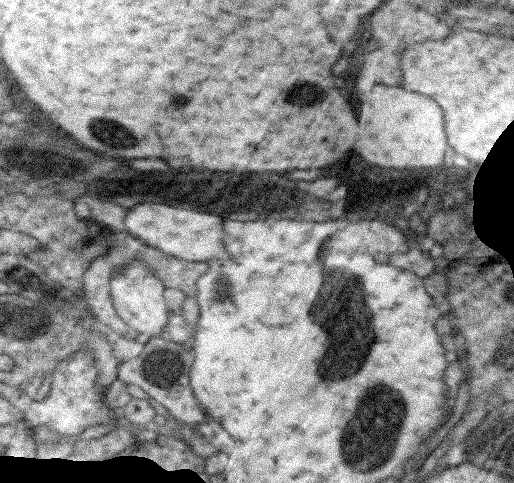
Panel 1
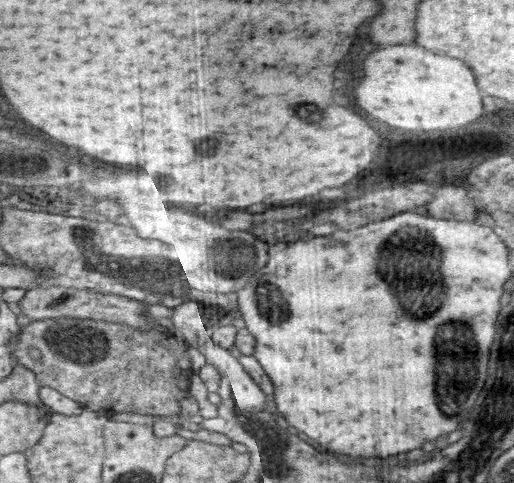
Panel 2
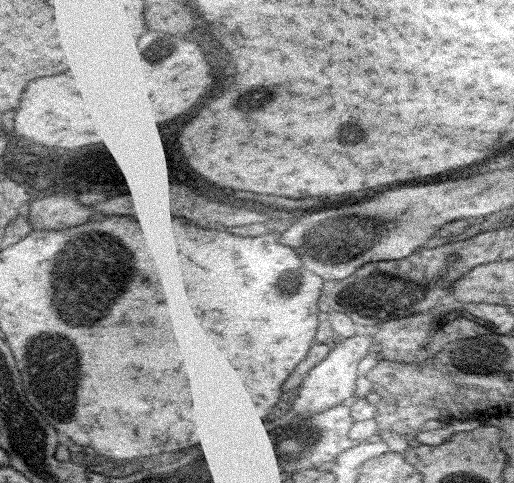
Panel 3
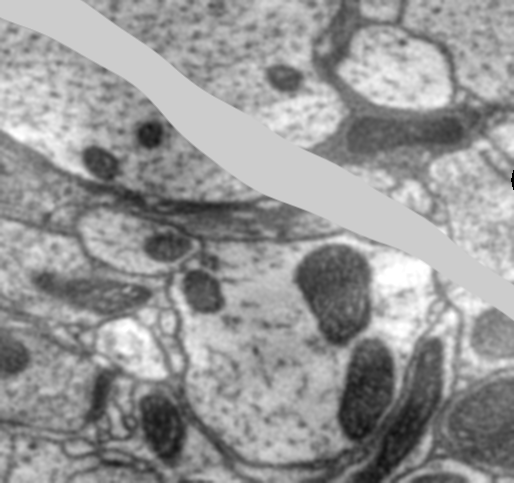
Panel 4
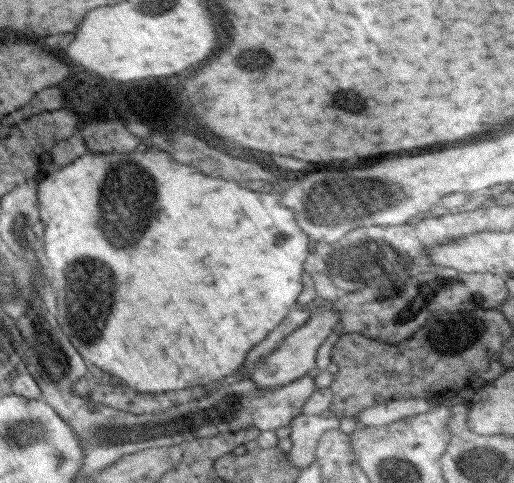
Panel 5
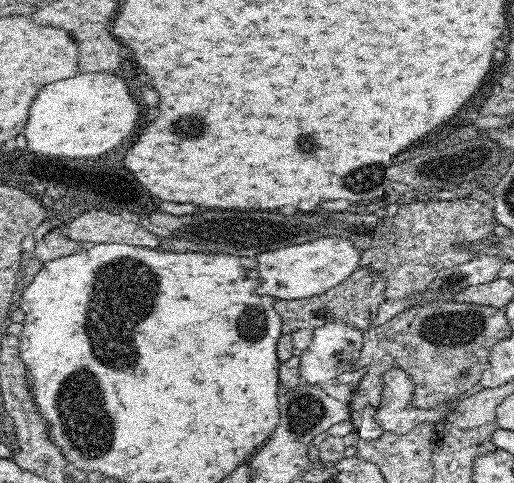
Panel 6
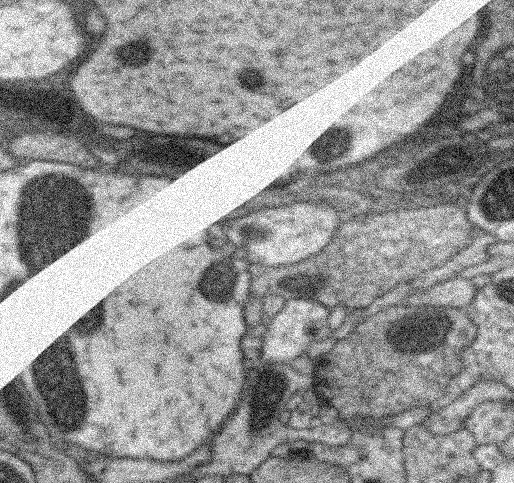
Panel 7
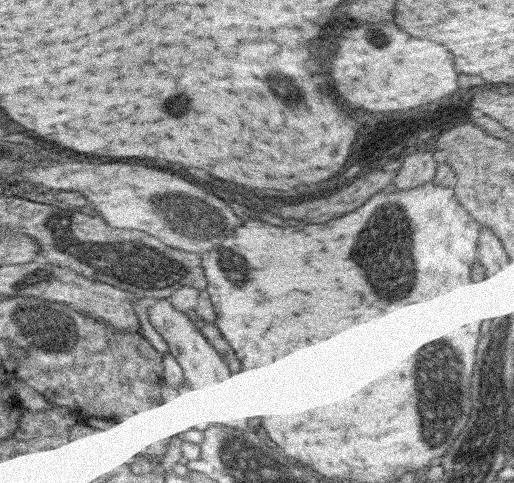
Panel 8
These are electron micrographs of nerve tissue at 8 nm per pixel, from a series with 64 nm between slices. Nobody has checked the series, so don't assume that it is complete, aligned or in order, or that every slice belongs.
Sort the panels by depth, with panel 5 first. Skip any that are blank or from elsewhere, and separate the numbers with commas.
5, 3, 8, 2, 4, 7, 6, 1

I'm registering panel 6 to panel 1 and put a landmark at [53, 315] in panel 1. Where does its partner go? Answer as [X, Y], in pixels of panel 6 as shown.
[418, 321]

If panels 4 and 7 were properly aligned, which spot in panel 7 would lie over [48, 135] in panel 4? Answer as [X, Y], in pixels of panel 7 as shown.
[382, 123]

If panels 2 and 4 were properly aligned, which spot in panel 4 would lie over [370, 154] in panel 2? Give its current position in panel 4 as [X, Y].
[334, 123]

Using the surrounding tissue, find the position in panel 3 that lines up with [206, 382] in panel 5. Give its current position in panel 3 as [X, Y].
[179, 444]

